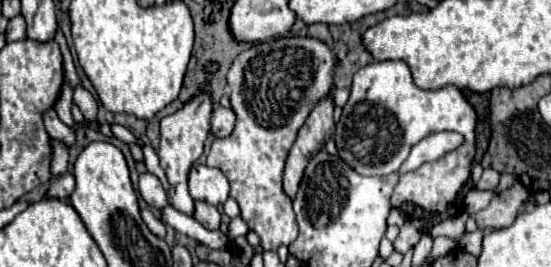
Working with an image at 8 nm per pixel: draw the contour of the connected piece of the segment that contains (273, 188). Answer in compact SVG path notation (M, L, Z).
M296 36L296 38L276 38L270 42L254 44L252 48L240 52L230 66L228 72L228 86L232 88L230 102L232 110L236 112L236 128L228 138L216 138L212 142L210 154L206 164L224 172L230 182L230 196L240 206L240 216L260 236L264 250L276 250L278 246L288 246L298 236L296 228L296 214L292 210L292 198L284 194L282 188L282 172L284 160L296 140L300 126L306 122L310 110L316 106L320 98L330 94L334 84L338 58L334 50L316 38Z

